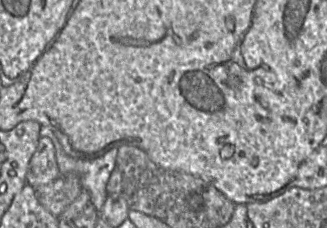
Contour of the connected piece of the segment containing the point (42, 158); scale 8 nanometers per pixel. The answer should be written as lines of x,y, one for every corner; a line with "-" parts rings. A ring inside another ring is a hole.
40,137
26,173
26,183
34,189
46,185
60,176
55,147
48,137

